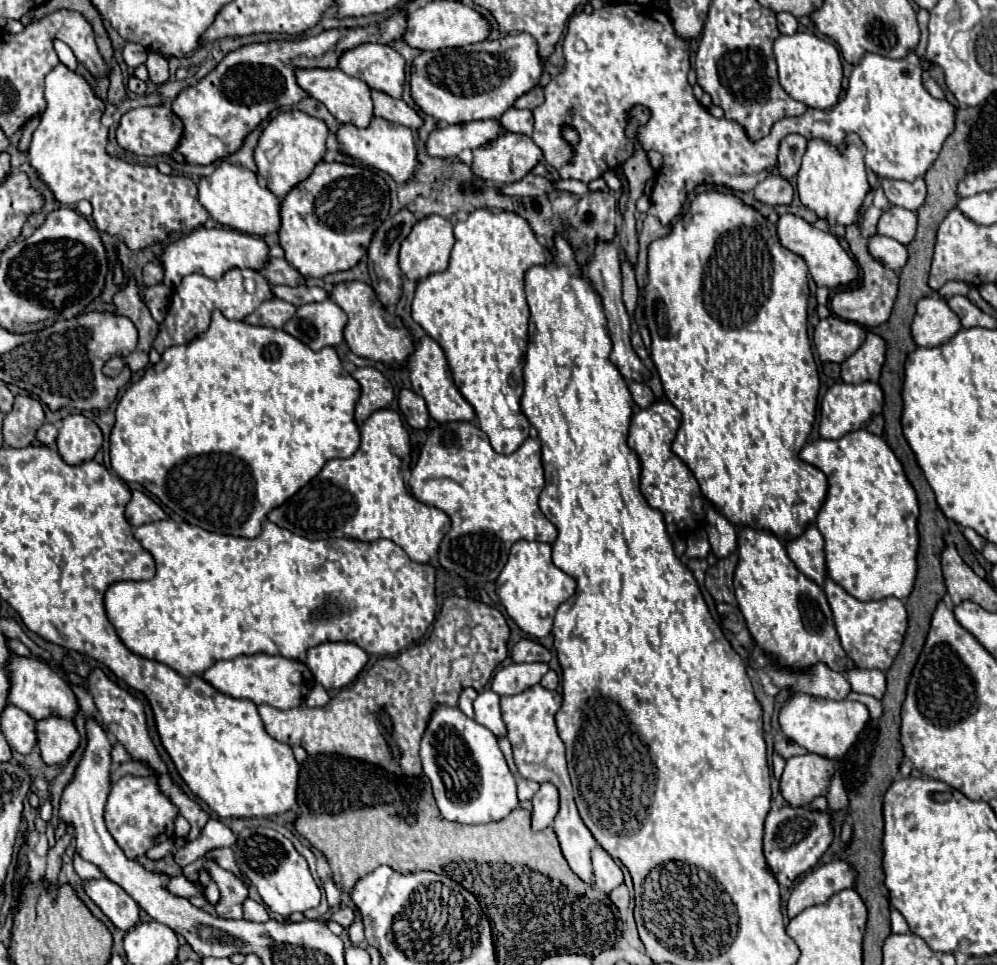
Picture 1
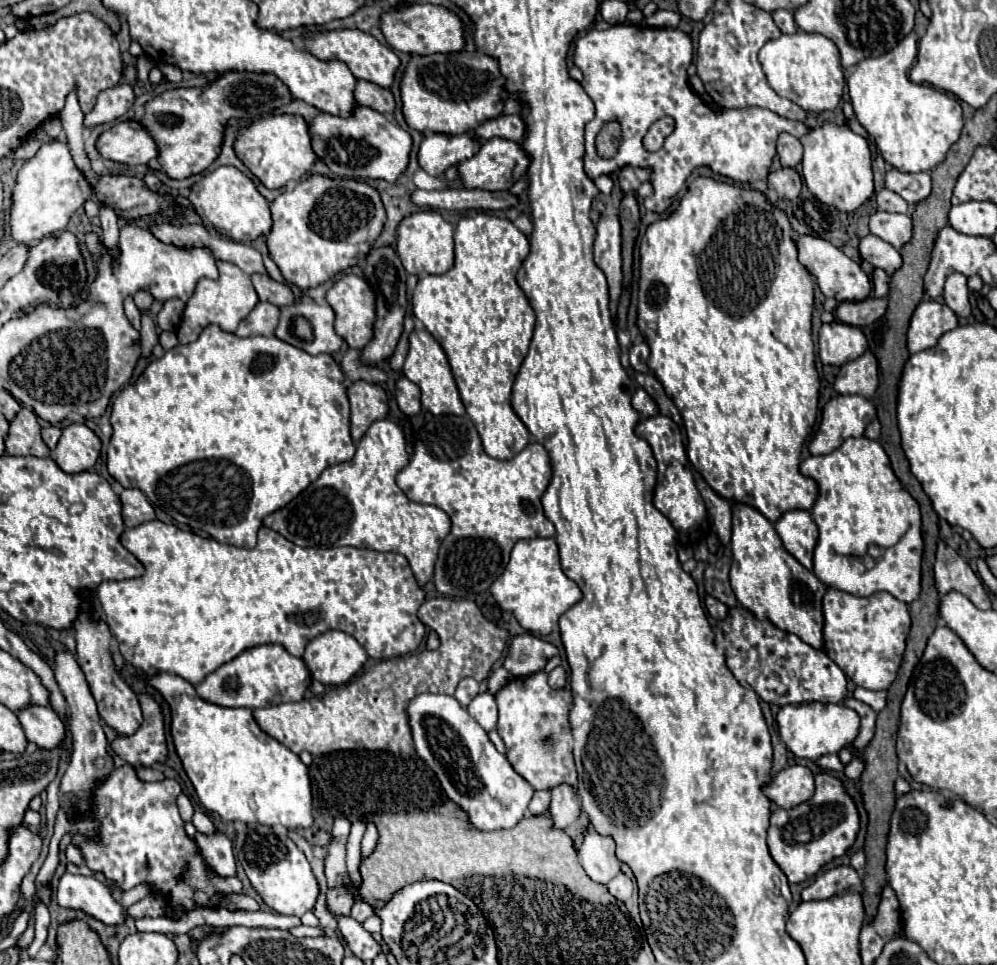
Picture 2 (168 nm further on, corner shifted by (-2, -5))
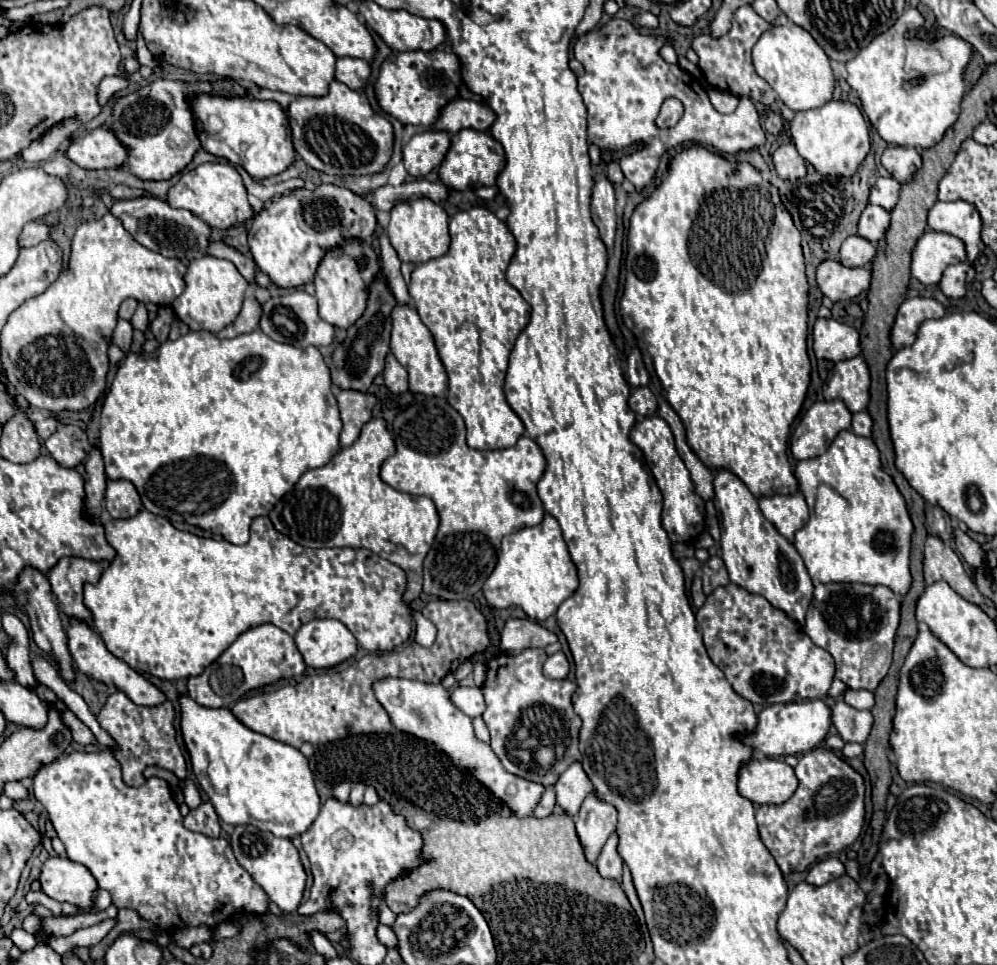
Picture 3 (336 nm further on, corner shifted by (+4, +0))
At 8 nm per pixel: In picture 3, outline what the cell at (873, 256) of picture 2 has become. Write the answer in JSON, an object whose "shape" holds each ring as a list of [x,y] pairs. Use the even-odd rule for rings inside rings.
{"shape":[[[851,235],[841,245],[839,261],[847,267],[863,267],[865,263],[873,261],[873,255],[877,255],[877,247],[869,243],[867,239],[861,239],[859,235]]]}

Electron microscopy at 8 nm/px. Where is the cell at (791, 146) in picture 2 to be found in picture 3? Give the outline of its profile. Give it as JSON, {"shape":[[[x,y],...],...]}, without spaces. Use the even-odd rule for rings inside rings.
{"shape":[[[769,113],[769,115],[765,115],[765,129],[771,133],[771,135],[781,135],[781,131],[783,131],[783,121],[781,121],[781,117],[779,115],[775,115],[775,113]]]}

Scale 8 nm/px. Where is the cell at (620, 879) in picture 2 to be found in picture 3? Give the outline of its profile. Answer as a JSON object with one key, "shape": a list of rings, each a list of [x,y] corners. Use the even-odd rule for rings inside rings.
{"shape":[[[613,833],[607,839],[607,843],[605,843],[605,847],[603,847],[603,851],[601,851],[599,859],[597,859],[597,871],[605,879],[621,881],[621,867],[623,867],[623,859],[617,853],[617,835]]]}

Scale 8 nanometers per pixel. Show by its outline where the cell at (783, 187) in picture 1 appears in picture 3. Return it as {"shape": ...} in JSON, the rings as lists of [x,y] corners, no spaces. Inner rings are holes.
{"shape":[[[791,143],[781,145],[773,153],[773,165],[775,165],[779,177],[785,179],[785,181],[797,181],[797,179],[805,177],[805,171],[807,171],[805,159],[799,157],[795,145],[791,145]]]}

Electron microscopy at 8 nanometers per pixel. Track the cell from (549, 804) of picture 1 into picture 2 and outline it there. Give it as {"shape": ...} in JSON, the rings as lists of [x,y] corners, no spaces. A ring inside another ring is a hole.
{"shape":[[[559,784],[557,788],[551,790],[551,808],[549,810],[551,810],[553,824],[563,830],[573,826],[583,816],[579,794],[567,784]]]}

